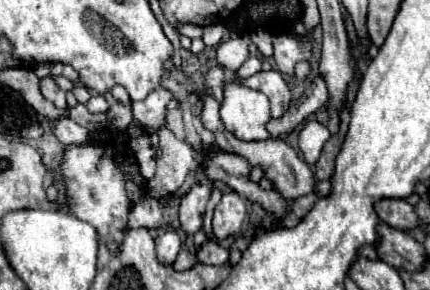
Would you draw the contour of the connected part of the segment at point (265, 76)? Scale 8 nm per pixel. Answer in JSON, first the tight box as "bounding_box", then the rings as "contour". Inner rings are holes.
{"bounding_box":[246,69,292,117],"contour":[[[276,69],[270,71],[260,71],[252,77],[246,79],[246,85],[262,91],[268,101],[270,101],[270,109],[272,109],[272,117],[282,117],[282,113],[290,107],[292,103],[292,95],[290,89],[286,85],[286,81],[282,79],[282,75]]]}

